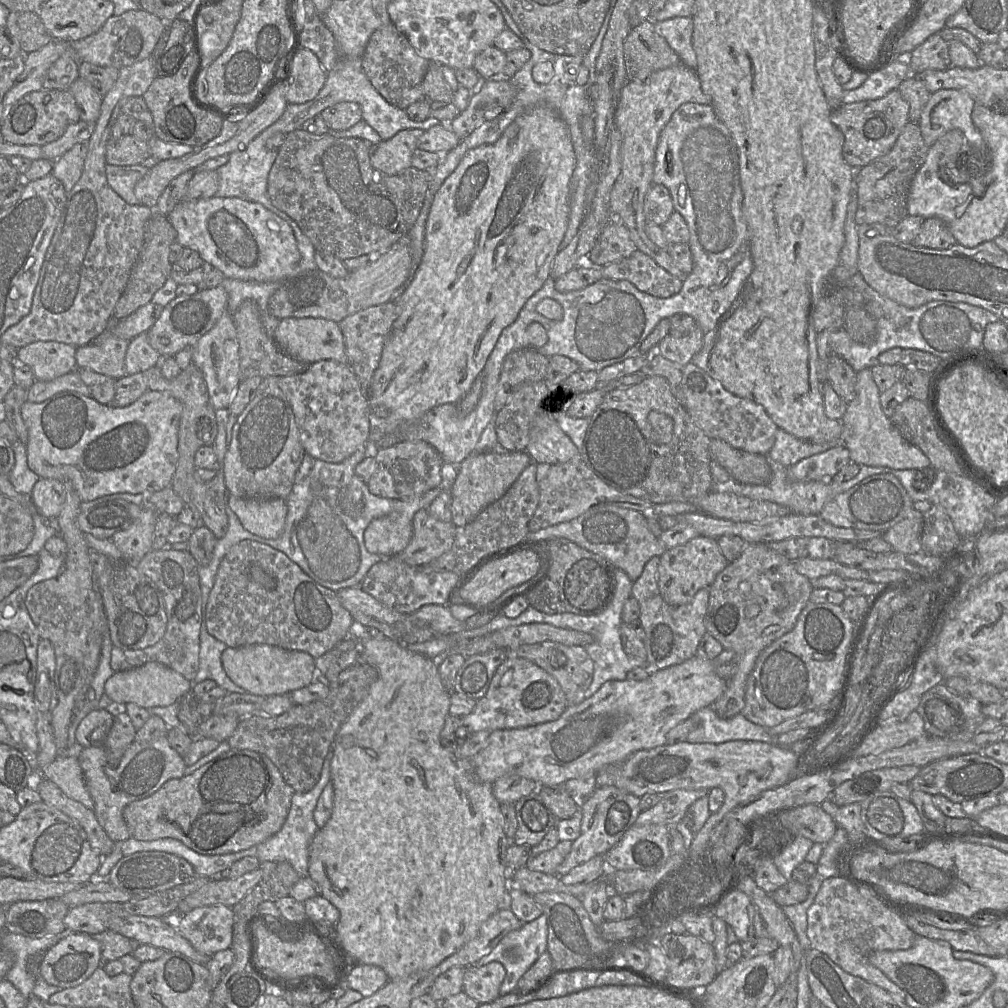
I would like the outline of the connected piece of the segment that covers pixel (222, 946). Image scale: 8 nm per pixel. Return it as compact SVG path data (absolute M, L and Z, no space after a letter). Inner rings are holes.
M222 904L203 906L180 915L177 930L196 951L212 957L231 947L233 919L231 907Z

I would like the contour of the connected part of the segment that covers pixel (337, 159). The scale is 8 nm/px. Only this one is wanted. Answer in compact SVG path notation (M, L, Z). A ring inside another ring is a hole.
M302 129L286 134L269 172L267 192L272 204L296 221L315 250L332 254L340 260L378 255L407 236L415 224L437 167L425 170L409 167L395 175L387 175L371 165L372 145L361 138L335 137L329 133L315 136Z

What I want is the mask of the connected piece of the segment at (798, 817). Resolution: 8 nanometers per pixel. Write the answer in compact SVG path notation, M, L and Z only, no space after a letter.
M808 804L778 813L779 820L793 837L802 836L813 843L826 844L834 836L837 824L820 805Z

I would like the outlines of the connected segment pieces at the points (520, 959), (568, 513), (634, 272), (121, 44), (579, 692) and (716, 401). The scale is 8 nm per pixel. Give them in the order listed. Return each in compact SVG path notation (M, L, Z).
M542 914L520 929L509 932L486 956L475 965L485 966L491 962L501 963L506 971L500 986L500 995L517 990L517 983L523 974L547 950L548 928L546 916Z
M581 456L579 460L561 464L537 464L536 481L540 498L538 507L529 522L530 532L569 522L597 505L613 505L639 512L649 511L655 505L648 500L622 494L607 485L593 473Z
M638 249L627 258L603 266L602 273L603 278L627 280L640 291L660 298L679 293L683 286L682 280Z
M141 8L109 17L94 34L72 43L72 50L79 61L98 66L120 69L150 56L164 32L164 23L156 15Z
M544 641L521 645L513 652L513 655L530 660L553 676L565 694L568 707L577 705L586 699L584 694L593 680L594 663L584 647Z
M692 362L685 365L682 371L682 388L685 395L682 406L709 438L721 439L745 452L765 456L769 454L775 443L778 426L762 405L727 391L719 381Z

